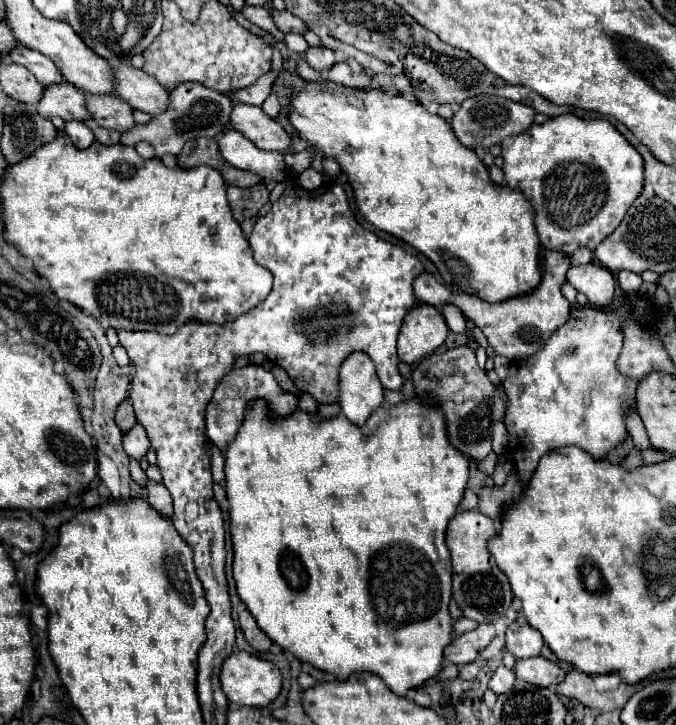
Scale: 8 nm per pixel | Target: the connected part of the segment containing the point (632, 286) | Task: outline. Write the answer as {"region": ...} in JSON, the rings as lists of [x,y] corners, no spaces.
{"region":[[[618,271],[618,273],[616,273],[616,279],[618,279],[618,285],[620,285],[622,291],[632,291],[632,293],[636,293],[636,291],[640,289],[640,285],[642,285],[640,275],[636,275],[636,273],[632,273],[632,271]]]}

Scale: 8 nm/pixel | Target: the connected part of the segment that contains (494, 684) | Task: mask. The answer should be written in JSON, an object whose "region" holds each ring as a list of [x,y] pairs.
{"region":[[[500,665],[496,671],[494,671],[494,675],[492,675],[492,679],[490,679],[490,689],[494,691],[494,693],[506,693],[506,691],[510,691],[512,689],[512,685],[514,685],[514,671],[512,669],[508,669],[508,667],[504,667],[504,665]]]}

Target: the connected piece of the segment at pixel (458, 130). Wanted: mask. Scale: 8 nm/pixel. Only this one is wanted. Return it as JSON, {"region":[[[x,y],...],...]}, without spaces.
{"region":[[[472,97],[466,99],[458,113],[452,119],[452,129],[458,137],[458,141],[468,147],[468,149],[488,149],[496,143],[502,143],[502,139],[512,137],[512,135],[520,135],[522,131],[526,131],[532,123],[534,123],[534,115],[536,111],[528,105],[516,103],[512,99],[500,99],[500,97]]]}

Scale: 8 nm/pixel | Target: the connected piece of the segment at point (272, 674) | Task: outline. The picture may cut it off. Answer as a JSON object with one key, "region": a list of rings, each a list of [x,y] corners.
{"region":[[[234,651],[224,661],[220,681],[222,681],[222,689],[224,689],[226,697],[240,707],[266,707],[278,697],[278,693],[282,689],[280,669],[274,663],[258,659],[246,651]]]}

